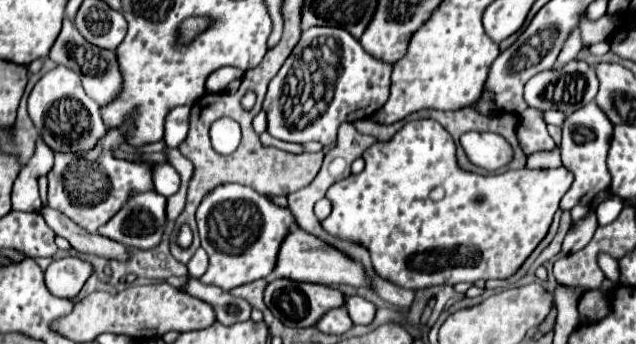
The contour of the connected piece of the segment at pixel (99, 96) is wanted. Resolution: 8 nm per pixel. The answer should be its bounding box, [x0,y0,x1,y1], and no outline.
[49,16,121,106]

